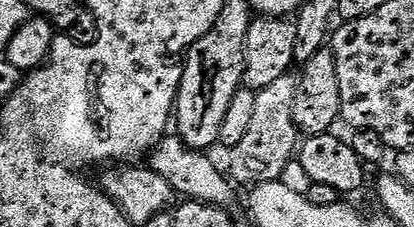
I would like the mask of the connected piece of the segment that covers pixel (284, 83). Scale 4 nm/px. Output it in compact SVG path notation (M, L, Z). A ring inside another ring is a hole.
M292 73L279 76L279 80L267 84L267 88L256 91L251 125L243 140L228 151L227 174L238 187L252 188L264 182L278 181L287 164L294 161L299 149L299 131L291 116L296 91L297 78Z

